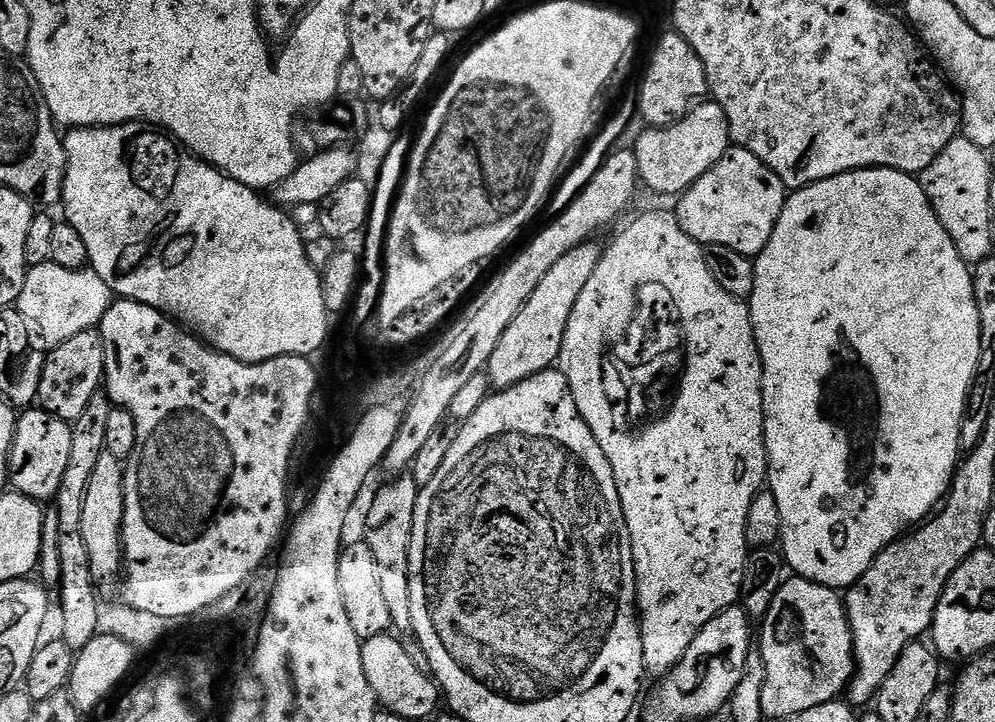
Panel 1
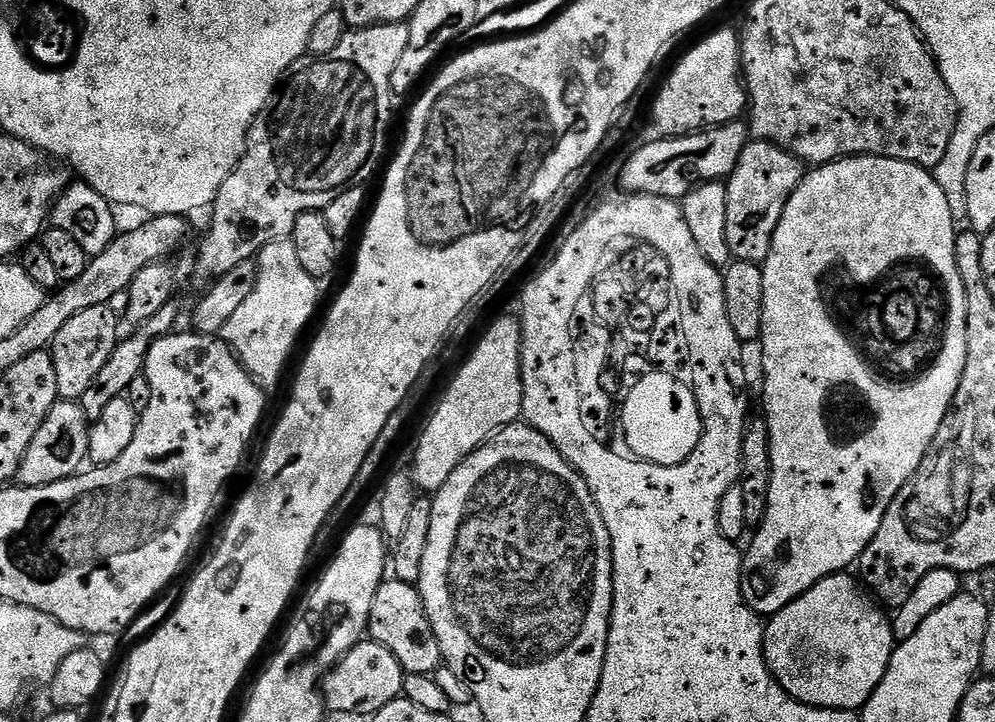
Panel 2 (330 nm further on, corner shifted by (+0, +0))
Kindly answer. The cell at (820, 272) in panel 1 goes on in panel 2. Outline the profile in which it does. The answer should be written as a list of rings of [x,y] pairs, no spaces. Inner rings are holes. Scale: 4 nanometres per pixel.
[[[850,156],[843,160],[835,160],[833,164],[822,164],[813,167],[805,175],[804,180],[786,202],[786,210],[782,210],[782,222],[778,222],[778,230],[774,230],[774,242],[770,246],[770,254],[762,265],[764,269],[764,309],[762,310],[762,334],[758,341],[760,352],[764,355],[764,412],[762,419],[768,424],[770,434],[770,494],[768,509],[764,521],[755,529],[756,537],[752,540],[748,552],[743,553],[744,565],[740,571],[740,589],[744,601],[750,605],[761,618],[771,618],[776,613],[794,602],[806,590],[810,590],[818,582],[828,576],[843,573],[857,563],[860,555],[870,546],[874,534],[878,534],[878,526],[882,526],[882,518],[894,502],[898,490],[906,486],[906,482],[918,470],[922,458],[926,458],[926,450],[930,450],[930,442],[934,442],[934,434],[938,434],[938,426],[942,426],[942,418],[946,418],[948,407],[952,404],[954,394],[958,390],[958,382],[962,382],[962,370],[966,366],[966,290],[962,286],[962,274],[958,274],[958,262],[954,258],[954,246],[958,235],[958,224],[951,217],[949,203],[942,192],[933,173],[926,168],[919,168],[910,162],[891,160],[881,156]],[[896,256],[928,256],[940,272],[944,272],[944,280],[948,280],[948,288],[952,288],[952,332],[948,332],[948,348],[944,348],[944,356],[940,356],[940,364],[936,364],[936,372],[928,376],[928,380],[920,380],[920,384],[912,384],[912,388],[888,388],[888,384],[876,384],[868,372],[864,372],[864,364],[856,360],[856,352],[840,340],[840,332],[828,324],[828,316],[824,316],[824,308],[816,301],[816,276],[820,276],[820,268],[837,258],[848,260],[848,268],[860,276],[860,280],[868,280],[876,276],[880,268],[888,268]]]

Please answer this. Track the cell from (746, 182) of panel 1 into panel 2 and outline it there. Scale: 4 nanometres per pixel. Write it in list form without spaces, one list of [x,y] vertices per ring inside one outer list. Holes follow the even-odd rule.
[[[753,139],[744,147],[738,158],[738,166],[734,166],[726,178],[726,243],[732,260],[763,265],[774,242],[774,230],[778,230],[778,222],[782,222],[782,210],[786,210],[786,202],[790,202],[794,190],[802,183],[805,175],[805,165],[797,156],[790,155],[768,140]]]

